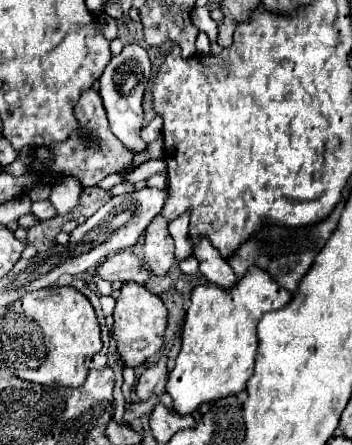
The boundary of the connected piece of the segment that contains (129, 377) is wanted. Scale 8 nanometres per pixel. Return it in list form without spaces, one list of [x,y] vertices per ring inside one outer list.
[[[124,367],[122,392],[128,404],[132,403],[131,392],[135,384],[136,376],[133,368]]]

